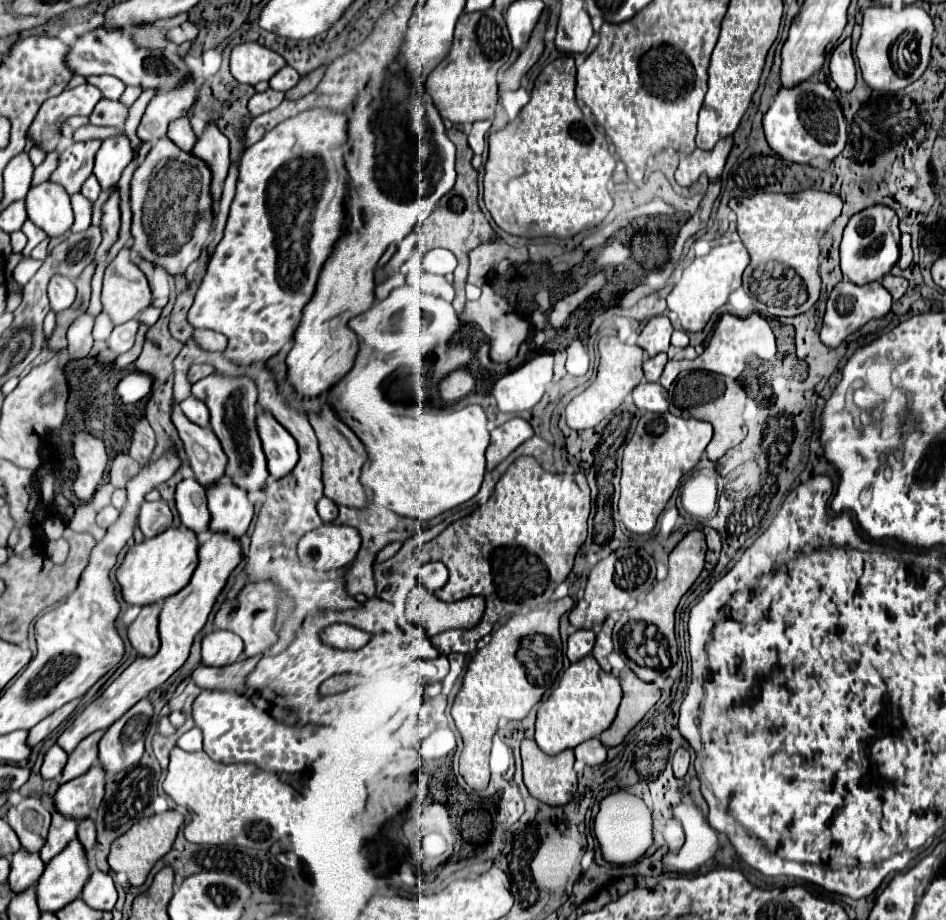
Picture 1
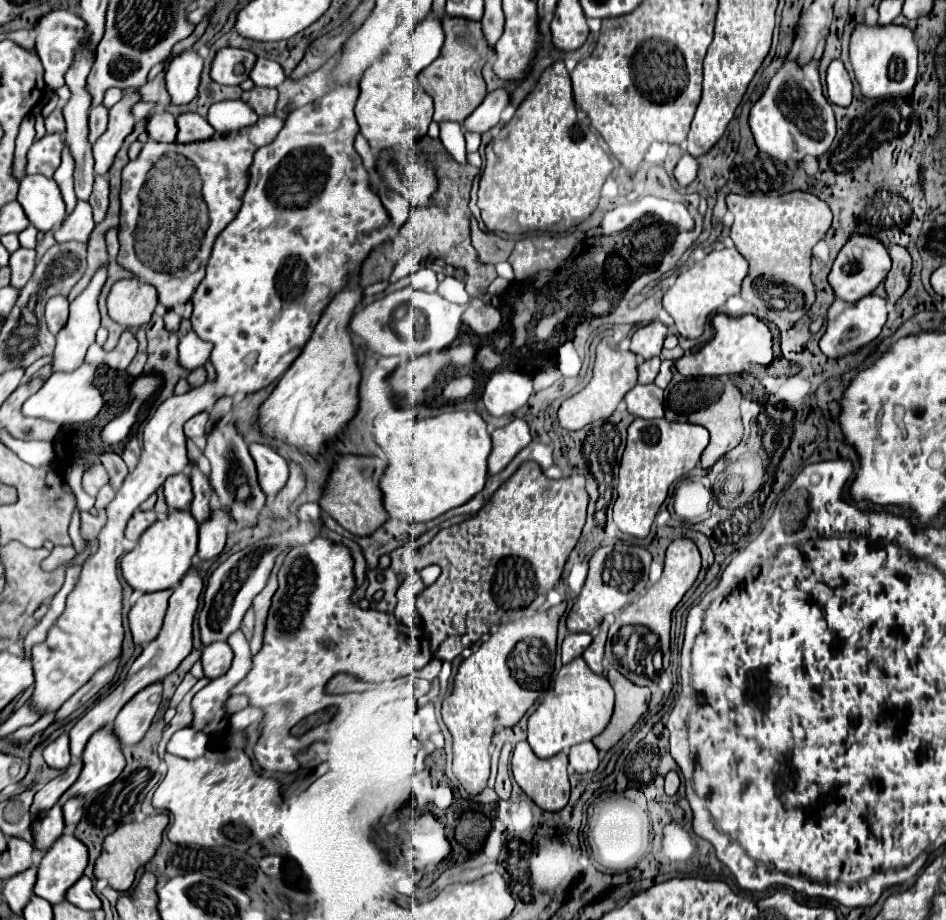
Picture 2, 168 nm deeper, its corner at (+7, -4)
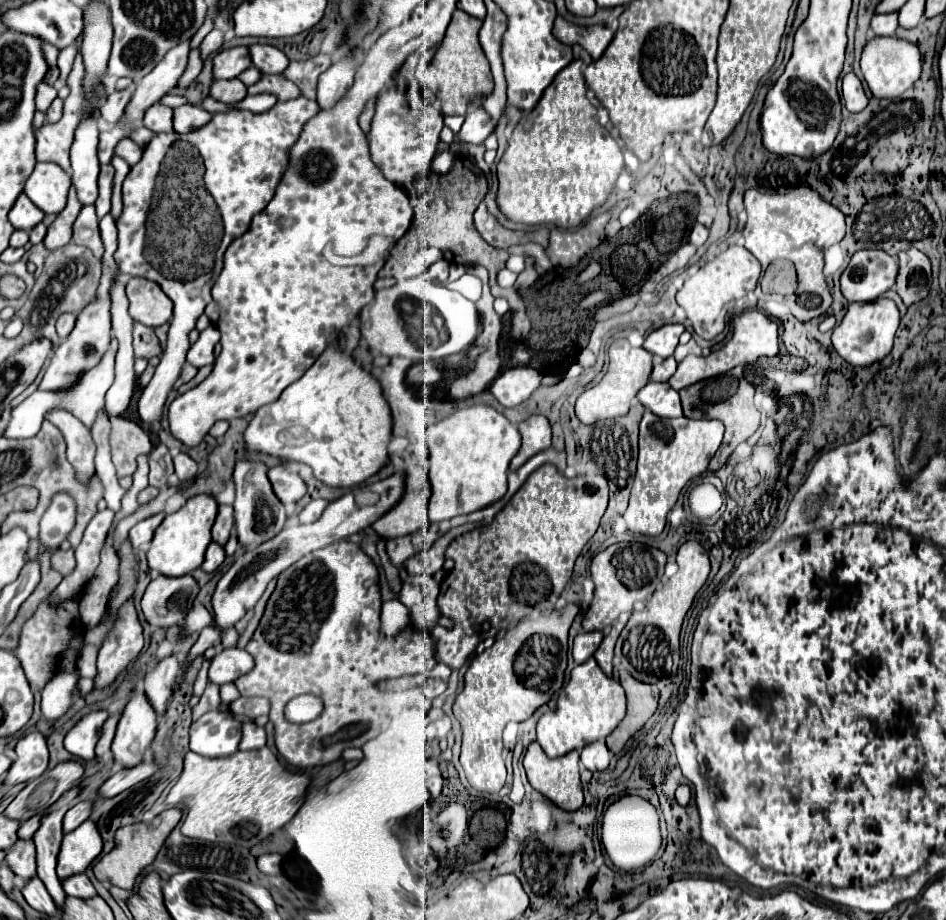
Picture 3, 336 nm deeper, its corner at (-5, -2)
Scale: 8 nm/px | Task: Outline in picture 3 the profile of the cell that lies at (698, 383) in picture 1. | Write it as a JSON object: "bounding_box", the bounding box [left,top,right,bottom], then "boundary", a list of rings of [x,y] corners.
{"bounding_box":[680,366,760,472],"boundary":[[[740,366],[736,370],[722,374],[722,376],[708,378],[708,380],[696,382],[688,388],[682,388],[680,398],[682,398],[682,408],[684,408],[686,418],[716,418],[726,426],[724,440],[722,440],[718,452],[714,454],[714,458],[710,460],[712,472],[722,468],[726,464],[728,456],[734,452],[734,448],[740,442],[748,440],[760,426],[760,412],[754,406],[754,386],[744,378]]]}

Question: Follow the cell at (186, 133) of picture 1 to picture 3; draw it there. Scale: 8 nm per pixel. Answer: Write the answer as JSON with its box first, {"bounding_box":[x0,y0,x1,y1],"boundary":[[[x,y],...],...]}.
{"bounding_box":[144,104,174,134],"boundary":[[[154,104],[148,108],[146,116],[144,116],[144,126],[150,128],[152,132],[160,134],[160,132],[174,132],[174,114],[172,114],[172,108],[166,108],[162,104]]]}

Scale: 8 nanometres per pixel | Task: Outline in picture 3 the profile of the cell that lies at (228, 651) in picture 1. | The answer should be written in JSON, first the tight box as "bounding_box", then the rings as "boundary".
{"bounding_box":[208,648,254,684],"boundary":[[[224,648],[222,652],[218,652],[212,658],[208,678],[214,684],[228,684],[228,682],[234,682],[236,678],[240,678],[242,674],[246,674],[248,670],[252,670],[252,664],[254,664],[254,660],[246,650]]]}

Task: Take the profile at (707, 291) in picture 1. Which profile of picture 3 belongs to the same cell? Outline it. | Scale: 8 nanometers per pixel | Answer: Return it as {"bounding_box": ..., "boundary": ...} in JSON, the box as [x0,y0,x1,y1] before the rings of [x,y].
{"bounding_box":[676,246,760,340],"boundary":[[[730,246],[712,262],[706,262],[694,276],[686,278],[684,286],[676,294],[676,300],[686,310],[694,332],[704,340],[712,340],[724,330],[726,314],[734,308],[736,300],[756,288],[758,276],[760,262],[744,246]]]}

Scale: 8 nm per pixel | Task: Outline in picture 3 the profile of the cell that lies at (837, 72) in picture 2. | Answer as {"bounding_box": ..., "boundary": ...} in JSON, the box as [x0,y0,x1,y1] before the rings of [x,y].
{"bounding_box":[842,72,868,112],"boundary":[[[848,72],[842,78],[842,98],[850,112],[862,112],[862,108],[866,108],[868,104],[868,96],[864,94],[862,82],[854,72]]]}

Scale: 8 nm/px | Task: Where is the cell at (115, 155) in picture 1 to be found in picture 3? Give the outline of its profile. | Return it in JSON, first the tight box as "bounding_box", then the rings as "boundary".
{"bounding_box":[100,40,190,164],"boundary":[[[186,40],[184,44],[178,44],[176,48],[172,48],[172,52],[168,52],[168,54],[164,56],[164,60],[160,60],[160,64],[158,64],[148,76],[144,76],[142,80],[136,82],[136,88],[134,88],[134,92],[132,92],[132,98],[130,98],[126,110],[124,110],[122,120],[120,120],[116,126],[112,126],[110,130],[106,130],[106,132],[100,134],[100,164],[110,164],[110,162],[112,162],[116,144],[118,144],[120,140],[124,140],[124,138],[130,138],[130,134],[136,130],[136,126],[142,124],[144,112],[146,112],[152,104],[156,104],[164,94],[168,94],[168,92],[176,86],[180,74],[182,74],[184,68],[186,68],[188,52],[190,52],[190,48],[188,48],[188,40]]]}

